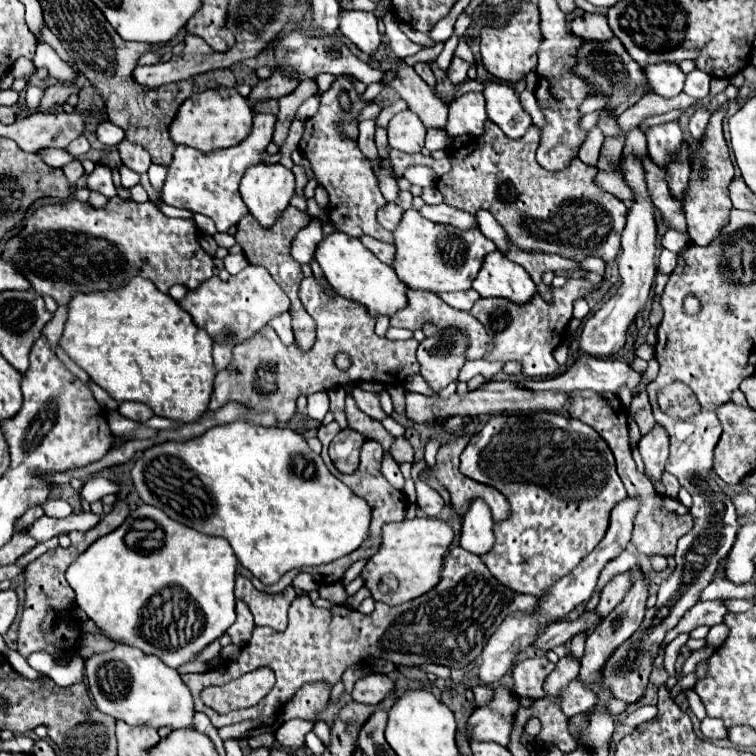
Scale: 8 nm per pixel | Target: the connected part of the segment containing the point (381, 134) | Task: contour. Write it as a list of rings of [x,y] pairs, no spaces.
[[[376,127],[374,140],[379,156],[389,160],[389,152],[386,150],[388,145],[387,131],[384,128]]]

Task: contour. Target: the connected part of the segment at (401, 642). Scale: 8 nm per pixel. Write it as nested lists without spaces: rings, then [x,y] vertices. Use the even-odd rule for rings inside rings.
[[[453,546],[451,552],[443,558],[439,584],[431,592],[411,602],[403,602],[401,606],[375,602],[375,610],[371,614],[361,614],[347,606],[337,606],[333,610],[319,608],[311,602],[307,594],[301,594],[293,600],[289,608],[289,626],[285,632],[255,628],[251,640],[241,648],[237,660],[225,660],[213,670],[207,670],[203,674],[183,674],[181,678],[193,694],[195,710],[205,712],[215,728],[245,720],[265,722],[277,716],[303,684],[325,682],[329,686],[335,686],[341,680],[341,674],[351,664],[359,664],[371,656],[407,666],[441,664],[447,668],[465,668],[481,654],[491,634],[503,624],[509,614],[535,614],[537,608],[539,598],[517,594],[505,588],[489,574],[479,556],[463,550],[461,546]],[[259,666],[271,668],[277,676],[273,690],[259,704],[245,710],[233,710],[229,714],[217,714],[201,702],[199,692],[205,686],[227,684]]]

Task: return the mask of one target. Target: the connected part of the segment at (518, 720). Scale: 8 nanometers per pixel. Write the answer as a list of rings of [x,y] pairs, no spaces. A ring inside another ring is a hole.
[[[543,698],[543,700],[535,700],[533,706],[529,706],[529,708],[521,706],[517,710],[515,720],[513,720],[511,740],[509,740],[509,750],[513,754],[519,754],[515,750],[519,750],[519,738],[523,734],[523,726],[531,716],[539,718],[543,724],[543,730],[537,736],[539,744],[551,744],[563,752],[571,752],[577,748],[577,742],[571,738],[569,730],[567,730],[567,716],[561,712],[559,704],[555,704],[553,698]]]

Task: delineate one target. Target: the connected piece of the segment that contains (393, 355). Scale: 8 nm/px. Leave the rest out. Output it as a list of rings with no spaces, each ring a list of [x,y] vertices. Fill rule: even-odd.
[[[315,276],[303,278],[299,288],[299,298],[305,310],[317,322],[317,340],[309,352],[299,350],[295,344],[281,344],[279,336],[271,326],[265,326],[257,336],[233,348],[233,360],[227,370],[219,372],[215,378],[213,394],[209,408],[215,410],[229,400],[245,402],[255,410],[273,410],[279,416],[279,424],[285,424],[295,414],[297,396],[313,394],[319,390],[329,390],[333,386],[343,384],[359,384],[359,382],[379,382],[385,386],[401,386],[409,376],[419,372],[419,364],[415,360],[415,350],[419,342],[411,340],[387,340],[379,338],[373,328],[373,316],[357,304],[355,300],[347,300],[333,292],[333,288],[319,288],[319,280]],[[343,352],[351,358],[351,366],[347,370],[339,370],[335,366],[335,356]]]

